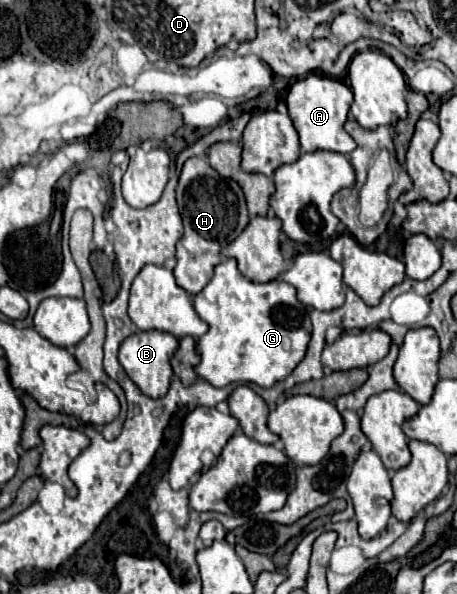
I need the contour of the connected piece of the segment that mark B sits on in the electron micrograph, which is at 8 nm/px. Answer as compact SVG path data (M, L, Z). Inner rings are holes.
M148 330L148 332L134 332L132 336L128 336L118 350L118 362L122 364L122 368L126 370L126 374L130 376L130 380L150 398L162 398L168 392L170 386L170 378L172 378L172 366L170 366L170 358L172 352L176 350L178 338L168 334L168 332L160 332L160 330Z

